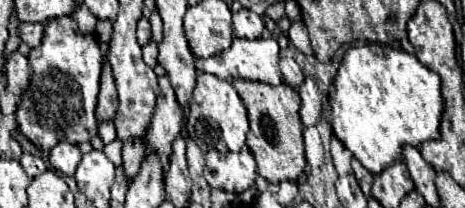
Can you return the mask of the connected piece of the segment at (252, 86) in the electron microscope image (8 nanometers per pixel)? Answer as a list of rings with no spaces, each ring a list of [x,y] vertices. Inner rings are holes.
[[[232,80],[232,86],[240,94],[250,120],[250,132],[246,136],[246,144],[252,150],[258,174],[266,178],[270,184],[278,182],[298,182],[306,170],[304,156],[304,126],[300,120],[300,98],[292,86],[266,86],[262,82],[250,80]]]

